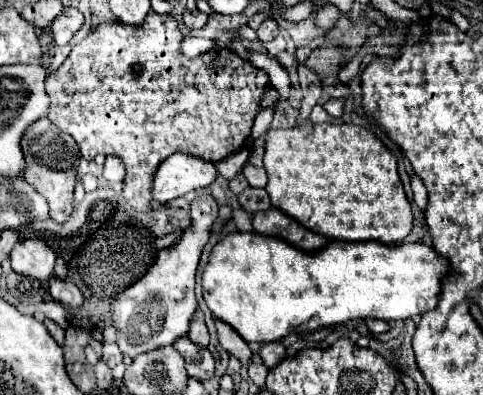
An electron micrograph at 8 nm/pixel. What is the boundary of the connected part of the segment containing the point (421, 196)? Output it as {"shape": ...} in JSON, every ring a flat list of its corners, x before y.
{"shape":[[411,176,411,188,413,188,413,198,415,198,415,204,425,210,427,206,427,190,423,186,423,182,419,180,419,176]]}

